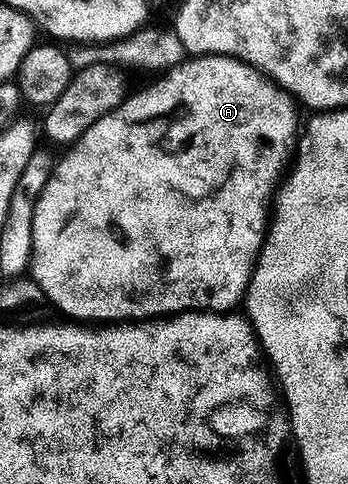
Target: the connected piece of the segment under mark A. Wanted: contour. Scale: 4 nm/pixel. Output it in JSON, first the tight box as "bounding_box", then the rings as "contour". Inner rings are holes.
{"bounding_box":[30,53,300,323],"contour":[[[207,53],[201,57],[195,55],[189,56],[187,59],[178,62],[167,70],[163,75],[157,76],[153,85],[148,85],[145,89],[129,92],[123,103],[118,107],[114,107],[114,111],[110,111],[106,115],[102,115],[102,119],[98,119],[90,127],[86,127],[86,131],[63,150],[64,158],[57,160],[52,169],[50,179],[46,182],[46,187],[37,197],[37,203],[34,207],[35,220],[35,250],[34,264],[30,269],[32,280],[38,283],[38,287],[42,287],[42,291],[50,298],[51,308],[61,309],[65,313],[65,318],[71,319],[76,323],[127,323],[129,321],[146,321],[158,317],[171,317],[174,313],[195,313],[203,311],[205,313],[227,313],[235,310],[237,306],[244,300],[244,292],[248,290],[248,284],[252,279],[252,273],[255,272],[257,264],[260,260],[260,252],[264,246],[267,231],[270,226],[270,210],[274,205],[274,198],[278,193],[278,186],[281,184],[282,178],[285,176],[286,170],[289,168],[290,162],[294,157],[294,150],[298,145],[298,135],[296,132],[300,129],[300,117],[296,114],[298,101],[296,97],[288,93],[283,86],[277,84],[272,78],[268,77],[262,70],[255,69],[253,65],[246,64],[245,61],[239,61],[233,57],[226,55],[214,55]]]}

